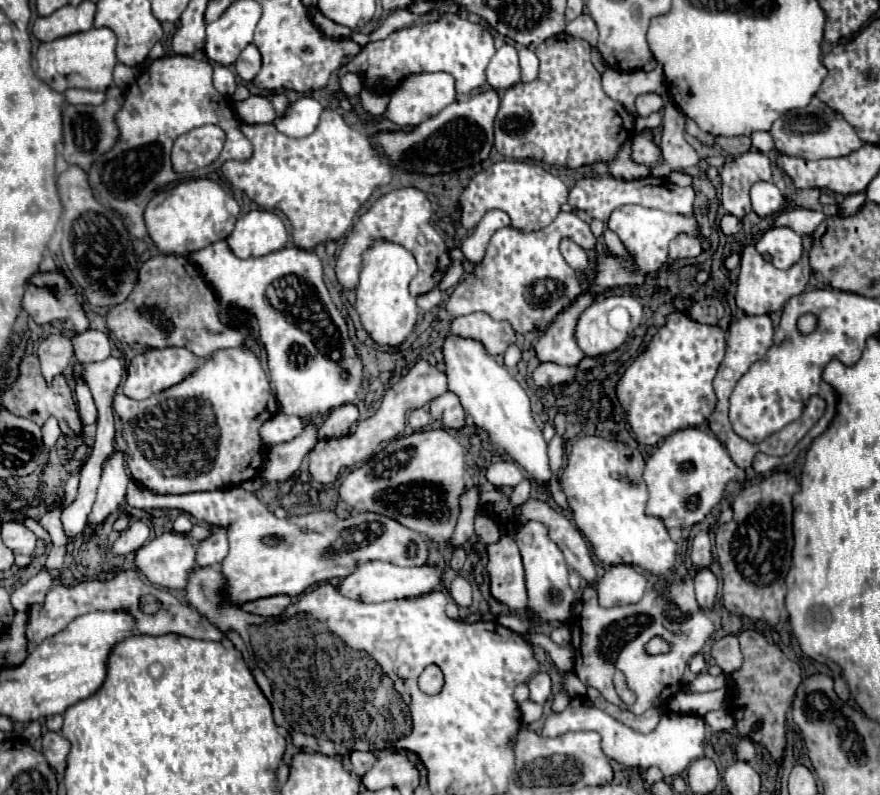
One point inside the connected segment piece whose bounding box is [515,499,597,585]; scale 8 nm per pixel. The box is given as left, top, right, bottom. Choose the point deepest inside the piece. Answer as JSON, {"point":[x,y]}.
{"point":[562,532]}

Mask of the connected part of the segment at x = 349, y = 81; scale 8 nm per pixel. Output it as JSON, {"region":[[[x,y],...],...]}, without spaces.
{"region":[[[347,73],[347,75],[341,75],[341,91],[351,99],[351,97],[357,97],[359,91],[361,91],[361,79],[359,75],[355,73]]]}

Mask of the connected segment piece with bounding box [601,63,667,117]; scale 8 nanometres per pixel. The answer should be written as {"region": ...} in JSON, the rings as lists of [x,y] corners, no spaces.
{"region":[[[658,63],[657,67],[649,73],[645,71],[615,71],[615,69],[605,69],[605,73],[601,75],[601,85],[603,91],[619,101],[623,107],[627,107],[627,111],[631,111],[633,117],[637,117],[635,113],[635,97],[641,93],[657,93],[663,95],[667,91],[665,85],[665,77],[663,76],[663,66]]]}

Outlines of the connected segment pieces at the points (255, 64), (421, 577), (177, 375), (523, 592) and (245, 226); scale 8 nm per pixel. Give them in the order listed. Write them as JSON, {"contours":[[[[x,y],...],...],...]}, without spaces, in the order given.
{"contours":[[[[251,43],[239,55],[239,59],[235,63],[235,71],[243,81],[253,81],[255,75],[259,73],[259,69],[261,69],[261,55],[259,55],[259,49]]],[[[369,561],[359,565],[351,575],[347,575],[339,583],[339,593],[357,599],[363,603],[381,603],[381,601],[391,601],[391,599],[407,599],[407,597],[419,597],[437,587],[441,579],[441,569],[437,567],[397,567],[393,563],[383,563],[383,561]]],[[[167,347],[167,349],[153,349],[141,355],[135,355],[131,359],[131,365],[127,367],[127,379],[123,383],[123,393],[129,399],[147,399],[153,393],[159,393],[179,381],[183,381],[193,369],[197,367],[197,357],[183,349],[183,347]]],[[[503,529],[501,541],[489,545],[487,571],[491,577],[491,593],[509,609],[527,609],[527,589],[523,563],[517,543],[507,529]]],[[[249,211],[237,219],[227,243],[237,257],[247,259],[279,251],[287,245],[287,239],[289,233],[279,215],[273,211]]]]}

